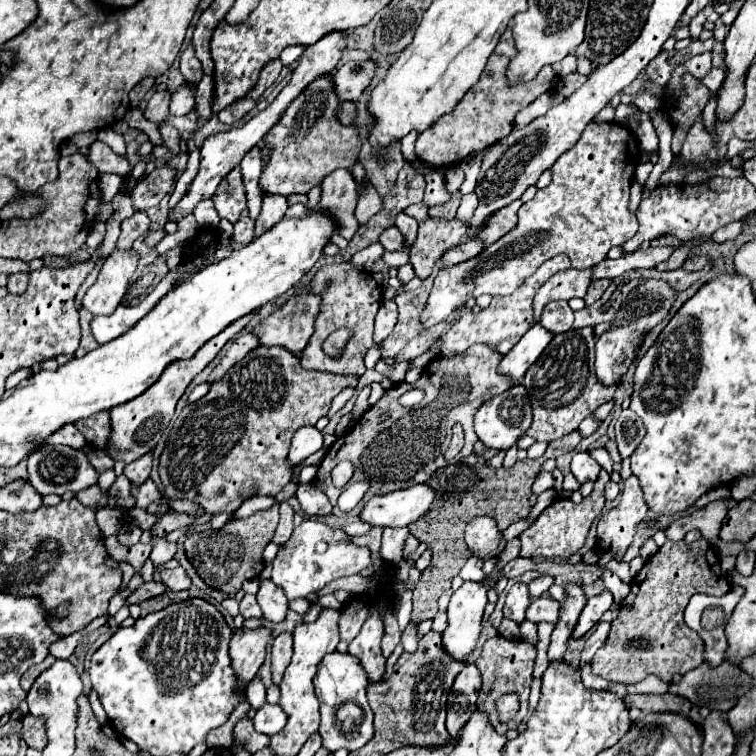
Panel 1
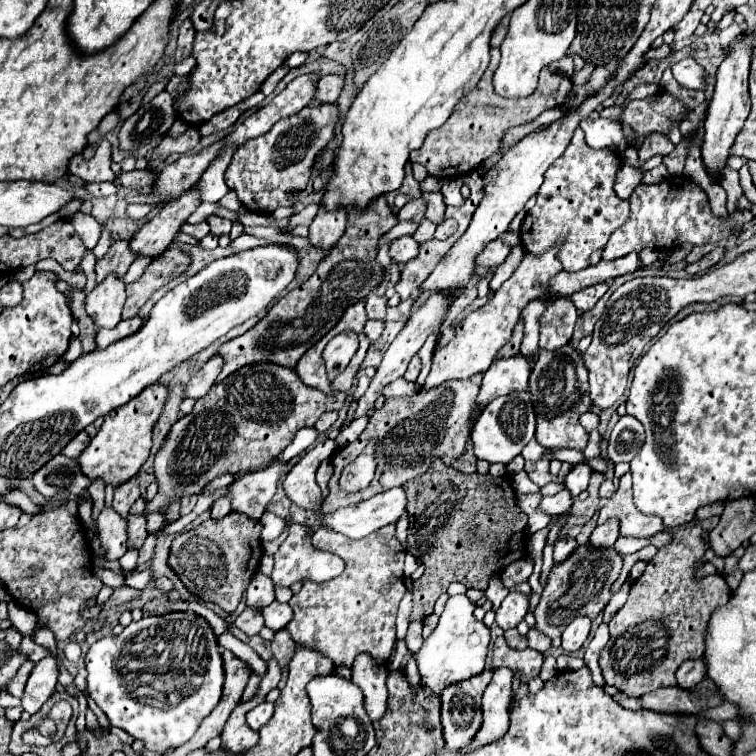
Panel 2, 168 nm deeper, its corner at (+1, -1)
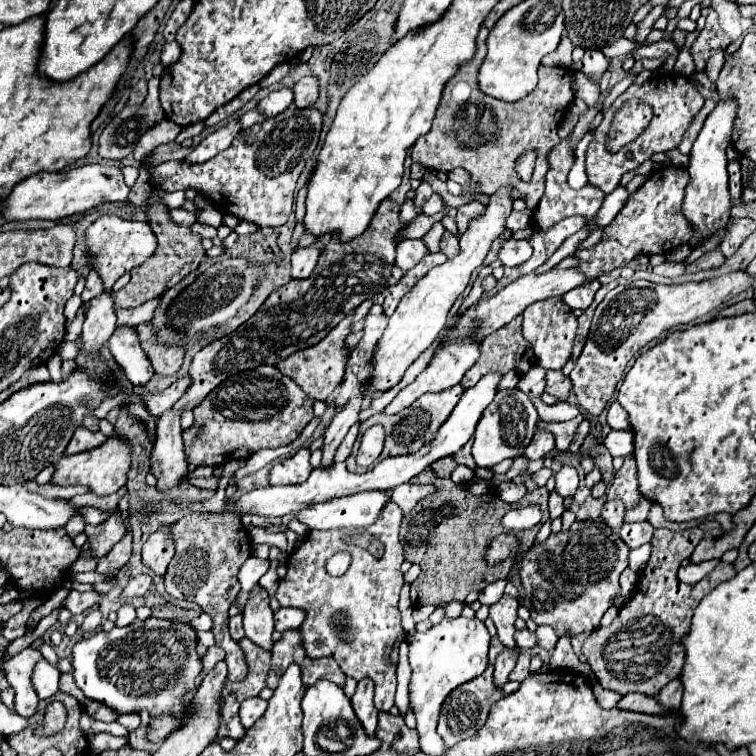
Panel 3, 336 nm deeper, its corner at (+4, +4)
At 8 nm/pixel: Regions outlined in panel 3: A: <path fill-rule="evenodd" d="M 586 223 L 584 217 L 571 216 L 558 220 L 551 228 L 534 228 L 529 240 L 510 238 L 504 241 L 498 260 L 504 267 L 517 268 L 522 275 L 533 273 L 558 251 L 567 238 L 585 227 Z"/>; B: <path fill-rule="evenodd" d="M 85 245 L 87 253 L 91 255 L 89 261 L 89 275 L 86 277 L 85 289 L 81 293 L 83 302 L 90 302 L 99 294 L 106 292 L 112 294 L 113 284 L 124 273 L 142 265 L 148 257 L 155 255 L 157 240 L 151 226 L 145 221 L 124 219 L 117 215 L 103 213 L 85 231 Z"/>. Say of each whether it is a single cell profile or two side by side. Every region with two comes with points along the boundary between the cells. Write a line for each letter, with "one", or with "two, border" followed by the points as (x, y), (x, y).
A: two, border (528, 240), (531, 246), (530, 257), (515, 267)
B: two, border (91, 270), (93, 269), (102, 281), (104, 291)

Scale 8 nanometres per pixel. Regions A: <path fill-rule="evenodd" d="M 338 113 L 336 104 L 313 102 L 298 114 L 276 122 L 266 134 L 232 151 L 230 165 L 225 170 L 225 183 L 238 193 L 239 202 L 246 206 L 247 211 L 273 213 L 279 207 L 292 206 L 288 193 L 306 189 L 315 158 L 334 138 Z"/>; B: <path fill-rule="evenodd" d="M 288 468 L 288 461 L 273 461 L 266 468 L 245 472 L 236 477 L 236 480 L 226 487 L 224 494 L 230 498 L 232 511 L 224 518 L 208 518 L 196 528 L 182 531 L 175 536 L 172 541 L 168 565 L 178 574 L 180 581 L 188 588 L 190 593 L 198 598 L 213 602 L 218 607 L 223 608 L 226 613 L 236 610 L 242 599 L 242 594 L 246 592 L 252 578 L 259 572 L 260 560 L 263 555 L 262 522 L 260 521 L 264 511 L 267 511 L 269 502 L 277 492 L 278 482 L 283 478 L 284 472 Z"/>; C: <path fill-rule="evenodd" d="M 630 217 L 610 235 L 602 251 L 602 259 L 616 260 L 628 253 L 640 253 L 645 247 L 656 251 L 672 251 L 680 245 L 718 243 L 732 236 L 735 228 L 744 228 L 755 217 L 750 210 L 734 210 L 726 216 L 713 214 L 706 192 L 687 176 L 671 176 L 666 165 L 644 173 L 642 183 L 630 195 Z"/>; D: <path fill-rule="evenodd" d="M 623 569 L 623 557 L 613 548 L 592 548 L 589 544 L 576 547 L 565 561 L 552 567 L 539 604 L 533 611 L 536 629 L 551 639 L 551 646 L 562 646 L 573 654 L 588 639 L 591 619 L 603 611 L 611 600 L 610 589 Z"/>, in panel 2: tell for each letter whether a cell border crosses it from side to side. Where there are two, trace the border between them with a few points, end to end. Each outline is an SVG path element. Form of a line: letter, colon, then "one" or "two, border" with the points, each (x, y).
A: one
B: two, border (232, 511), (239, 510), (246, 516), (259, 519)
C: two, border (671, 176), (657, 183), (642, 183)
D: two, border (591, 618), (588, 615), (578, 615), (561, 632), (561, 645)

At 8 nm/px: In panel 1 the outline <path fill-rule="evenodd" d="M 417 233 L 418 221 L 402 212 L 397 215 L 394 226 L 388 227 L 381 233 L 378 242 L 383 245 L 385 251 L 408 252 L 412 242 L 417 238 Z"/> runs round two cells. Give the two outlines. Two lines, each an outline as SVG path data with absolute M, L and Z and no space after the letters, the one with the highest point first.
M402 212L397 215L394 226L397 227L406 238L406 248L404 248L404 251L408 252L412 242L417 238L418 221L410 217L410 215L406 215L405 212Z
M395 226L385 229L378 242L383 245L385 251L401 251L406 248L406 238Z

